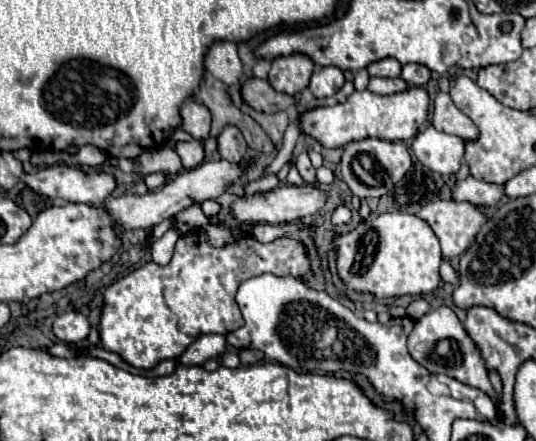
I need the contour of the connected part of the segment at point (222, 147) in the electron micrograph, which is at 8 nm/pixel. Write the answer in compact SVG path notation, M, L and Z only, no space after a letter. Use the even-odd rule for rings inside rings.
M226 125L226 129L222 129L222 133L218 135L216 143L218 143L220 157L230 161L230 163L238 163L246 155L248 145L246 145L240 129L234 127L234 125Z

